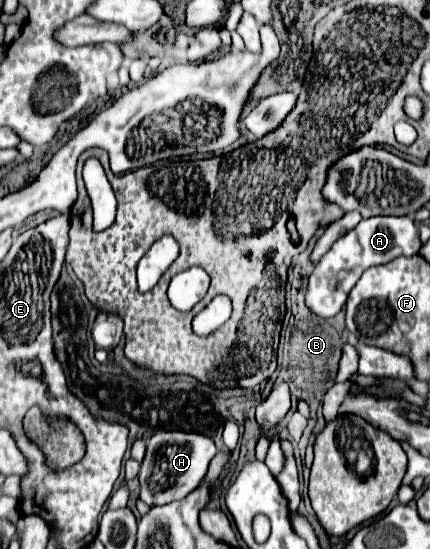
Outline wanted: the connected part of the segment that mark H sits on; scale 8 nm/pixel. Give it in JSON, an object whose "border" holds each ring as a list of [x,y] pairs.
{"border":[[[157,432],[147,442],[147,454],[141,462],[139,484],[141,484],[141,500],[147,506],[163,506],[175,500],[183,500],[189,492],[193,492],[207,474],[211,458],[217,454],[217,448],[211,438],[191,432]]]}

